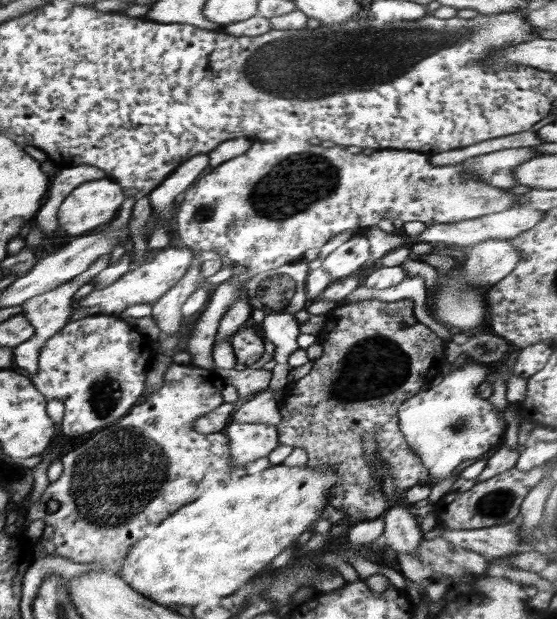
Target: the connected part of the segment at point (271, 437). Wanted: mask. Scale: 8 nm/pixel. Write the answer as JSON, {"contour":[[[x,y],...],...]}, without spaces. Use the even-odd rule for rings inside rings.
{"contour":[[[232,420],[223,433],[229,439],[231,467],[267,458],[280,444],[278,430],[270,424],[240,424]]]}

